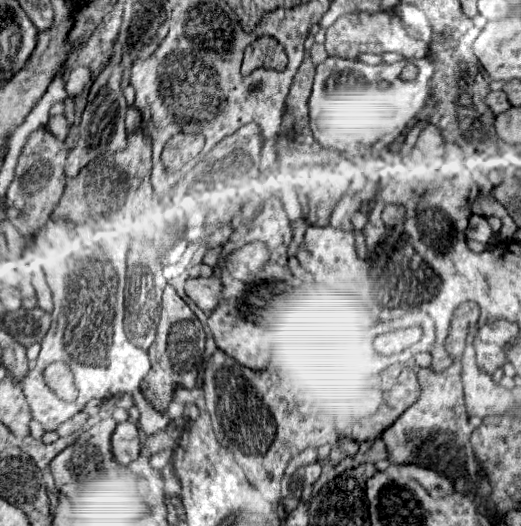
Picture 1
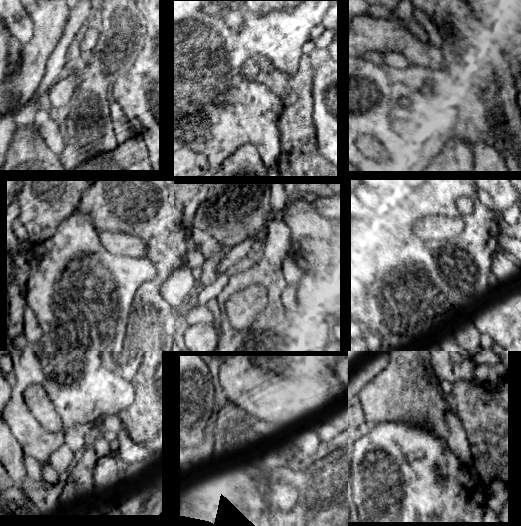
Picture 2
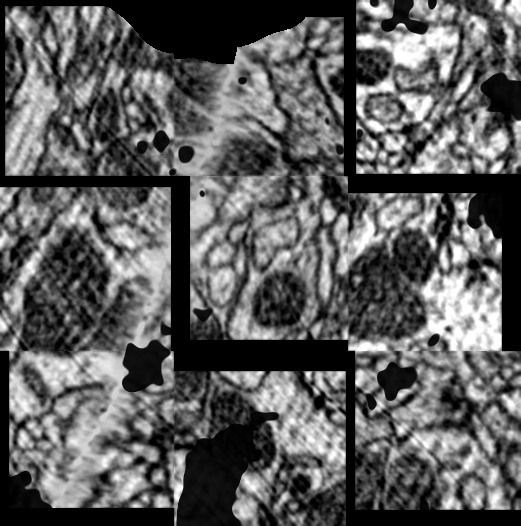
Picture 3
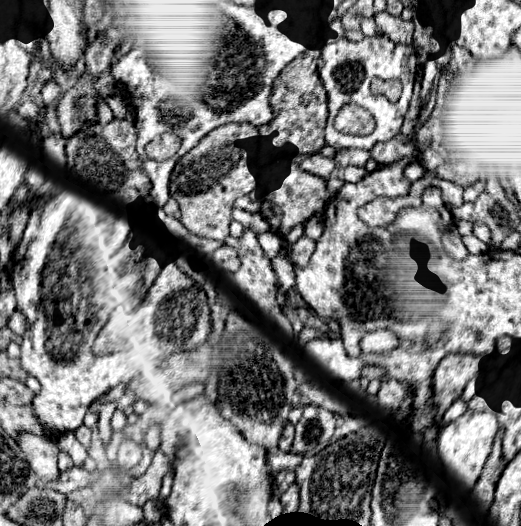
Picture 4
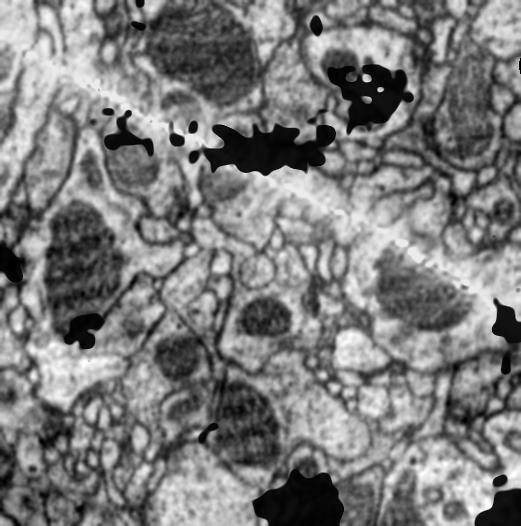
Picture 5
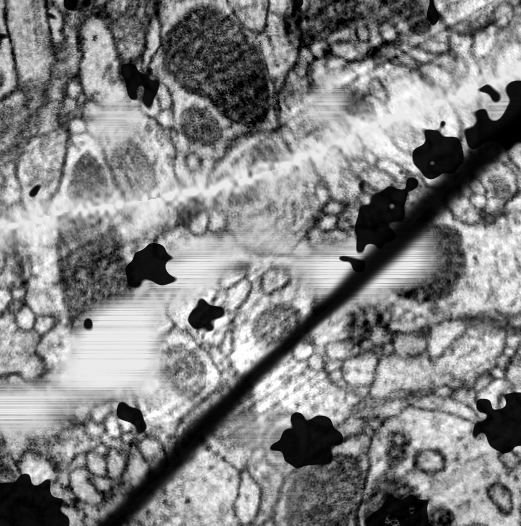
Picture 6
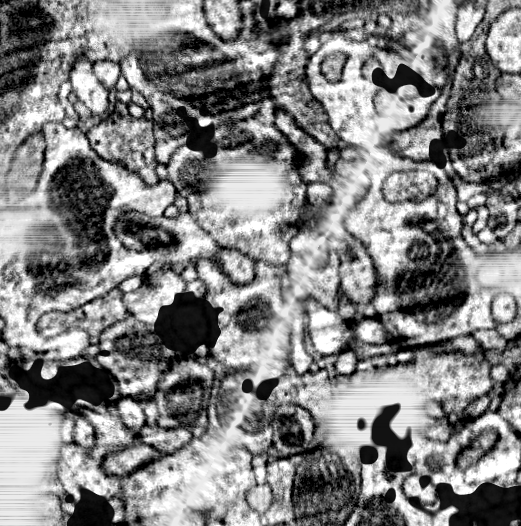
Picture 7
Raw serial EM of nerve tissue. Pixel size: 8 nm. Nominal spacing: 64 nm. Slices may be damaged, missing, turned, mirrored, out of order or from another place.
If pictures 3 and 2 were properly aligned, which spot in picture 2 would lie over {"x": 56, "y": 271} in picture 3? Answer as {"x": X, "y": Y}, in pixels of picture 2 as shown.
{"x": 72, "y": 277}

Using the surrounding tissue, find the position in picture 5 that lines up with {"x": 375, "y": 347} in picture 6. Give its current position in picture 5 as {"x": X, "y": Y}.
{"x": 387, "y": 377}

